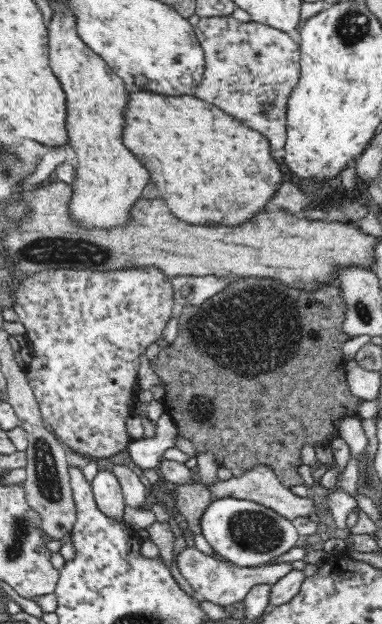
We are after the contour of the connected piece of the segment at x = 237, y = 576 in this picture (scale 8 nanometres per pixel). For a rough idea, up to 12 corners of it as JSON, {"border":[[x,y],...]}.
{"border":[[188,545],[172,557],[196,596],[221,607],[273,587],[291,562],[242,568]]}

